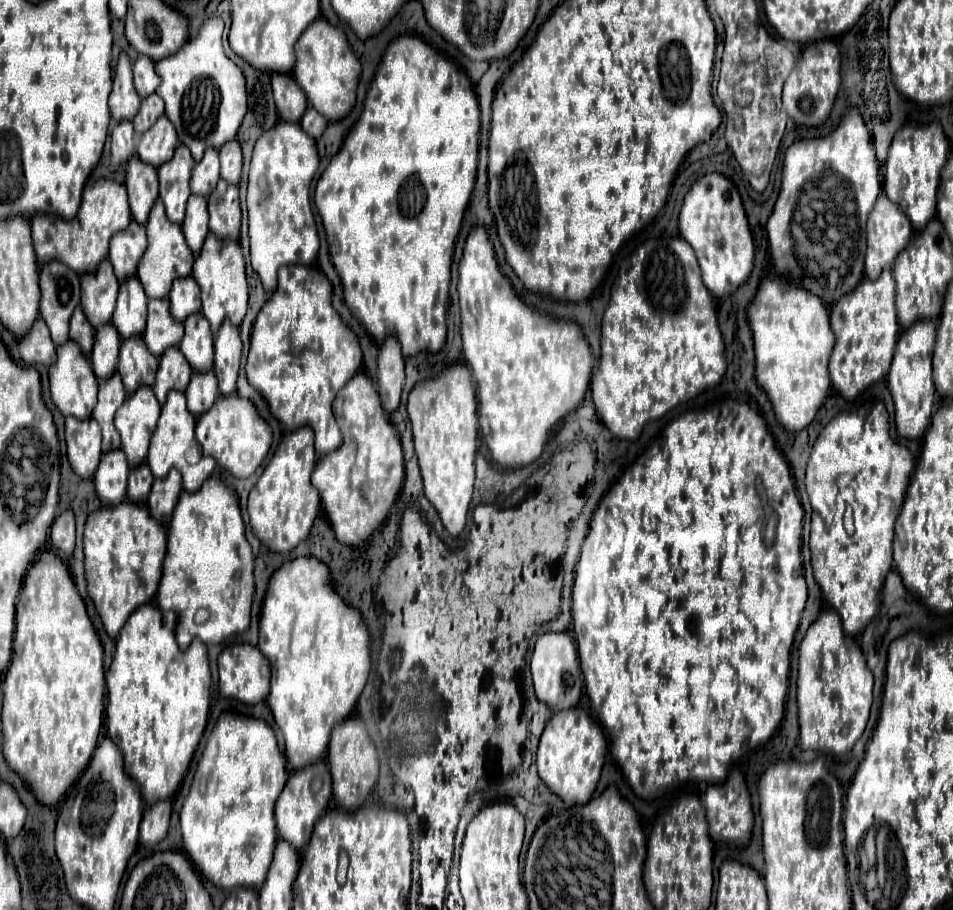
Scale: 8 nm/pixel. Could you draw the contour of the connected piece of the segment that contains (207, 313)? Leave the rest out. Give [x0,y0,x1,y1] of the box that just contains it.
[193,232,247,334]

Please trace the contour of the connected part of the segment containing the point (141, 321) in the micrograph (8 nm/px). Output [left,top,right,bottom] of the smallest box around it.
[111,276,147,338]

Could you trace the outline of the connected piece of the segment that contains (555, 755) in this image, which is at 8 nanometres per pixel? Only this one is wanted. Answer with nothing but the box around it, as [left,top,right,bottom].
[537,708,607,804]

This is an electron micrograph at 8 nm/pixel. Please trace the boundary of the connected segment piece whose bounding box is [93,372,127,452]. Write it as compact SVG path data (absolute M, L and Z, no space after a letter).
M115 372L111 378L99 384L99 402L93 410L93 418L99 422L103 432L103 452L119 448L119 432L113 424L113 418L125 398L127 398L127 390L123 386L119 372Z

